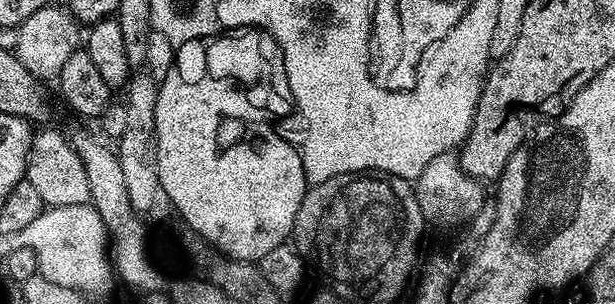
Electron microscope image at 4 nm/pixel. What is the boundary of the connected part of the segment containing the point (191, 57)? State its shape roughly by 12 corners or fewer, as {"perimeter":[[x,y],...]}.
{"perimeter":[[261,29],[176,48],[158,172],[189,230],[256,261],[291,238],[302,157]]}

